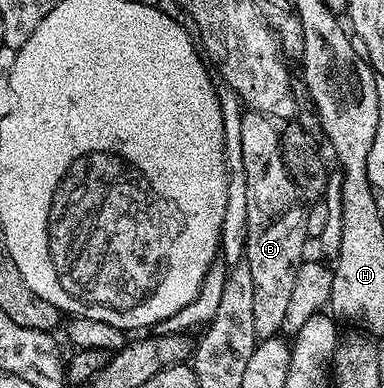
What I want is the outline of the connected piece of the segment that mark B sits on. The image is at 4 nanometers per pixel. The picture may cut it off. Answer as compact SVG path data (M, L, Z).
M246 110L240 122L240 148L244 162L244 182L248 194L246 251L244 261L252 272L253 317L259 340L281 333L284 314L291 301L298 268L303 264L301 251L306 240L307 209L282 157L280 128L271 117Z

